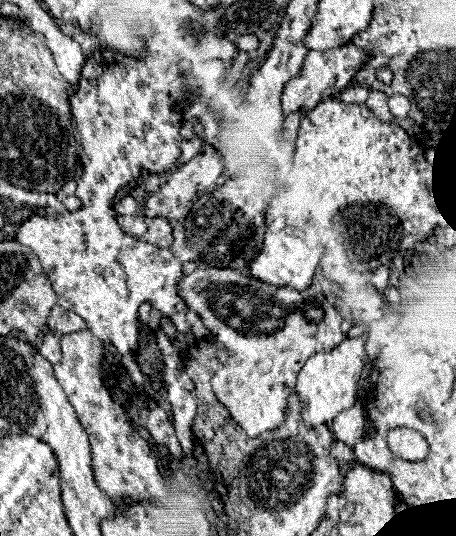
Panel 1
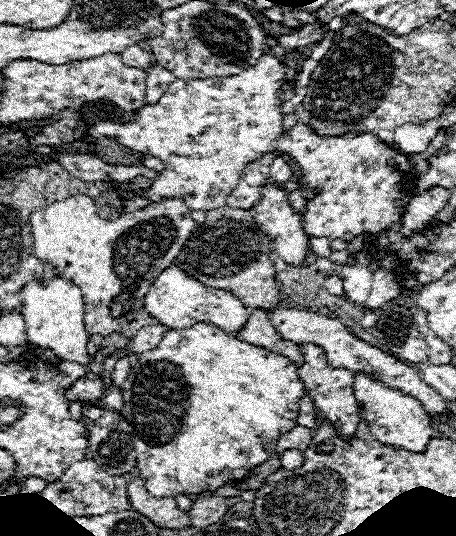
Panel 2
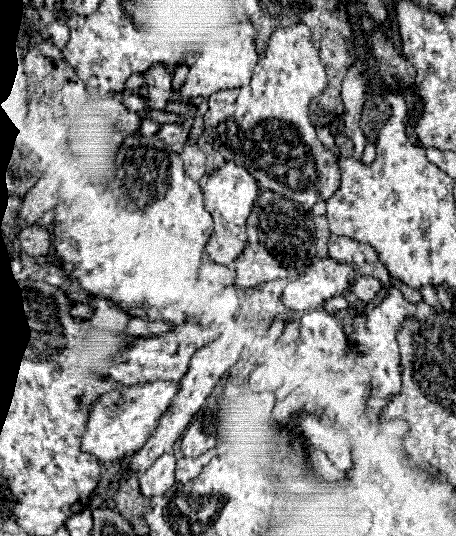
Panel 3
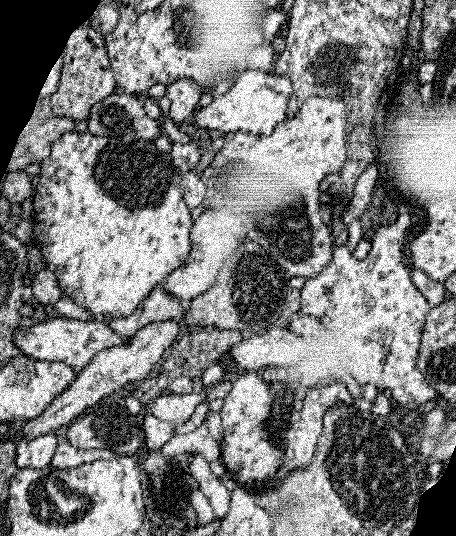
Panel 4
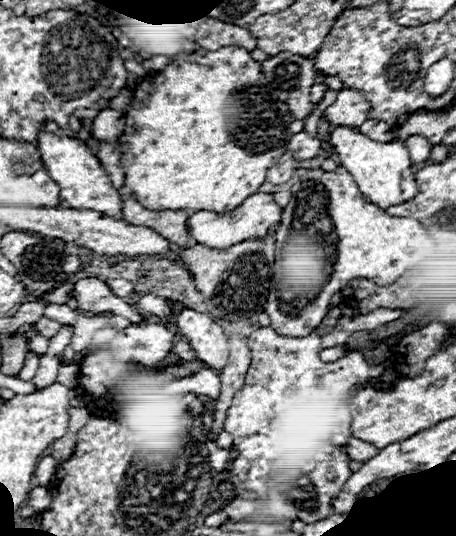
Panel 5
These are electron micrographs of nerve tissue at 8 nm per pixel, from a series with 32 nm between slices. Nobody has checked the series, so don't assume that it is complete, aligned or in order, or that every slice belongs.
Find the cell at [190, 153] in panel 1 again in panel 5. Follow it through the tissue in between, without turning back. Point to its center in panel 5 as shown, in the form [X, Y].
[94, 298]

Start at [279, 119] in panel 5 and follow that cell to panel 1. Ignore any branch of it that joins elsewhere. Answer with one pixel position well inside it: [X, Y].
[363, 187]

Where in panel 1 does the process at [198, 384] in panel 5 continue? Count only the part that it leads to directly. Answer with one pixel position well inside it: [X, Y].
[127, 204]

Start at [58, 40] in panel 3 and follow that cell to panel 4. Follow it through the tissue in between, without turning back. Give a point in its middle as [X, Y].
[109, 13]

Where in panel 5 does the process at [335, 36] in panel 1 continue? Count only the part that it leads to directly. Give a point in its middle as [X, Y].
[13, 175]

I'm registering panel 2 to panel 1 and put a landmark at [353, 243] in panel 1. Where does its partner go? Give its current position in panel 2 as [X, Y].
[152, 382]

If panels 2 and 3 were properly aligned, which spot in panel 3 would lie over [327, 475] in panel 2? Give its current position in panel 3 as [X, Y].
[56, 344]

